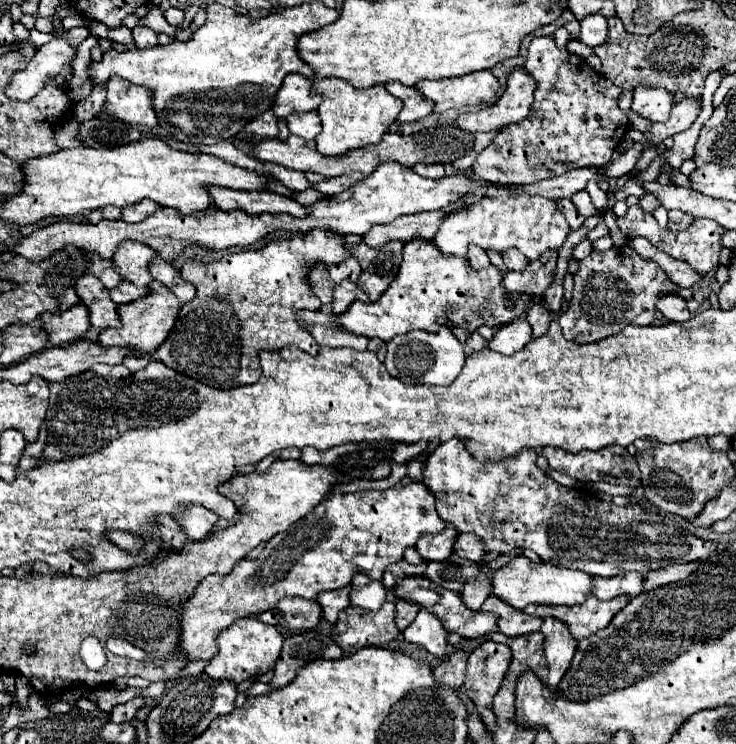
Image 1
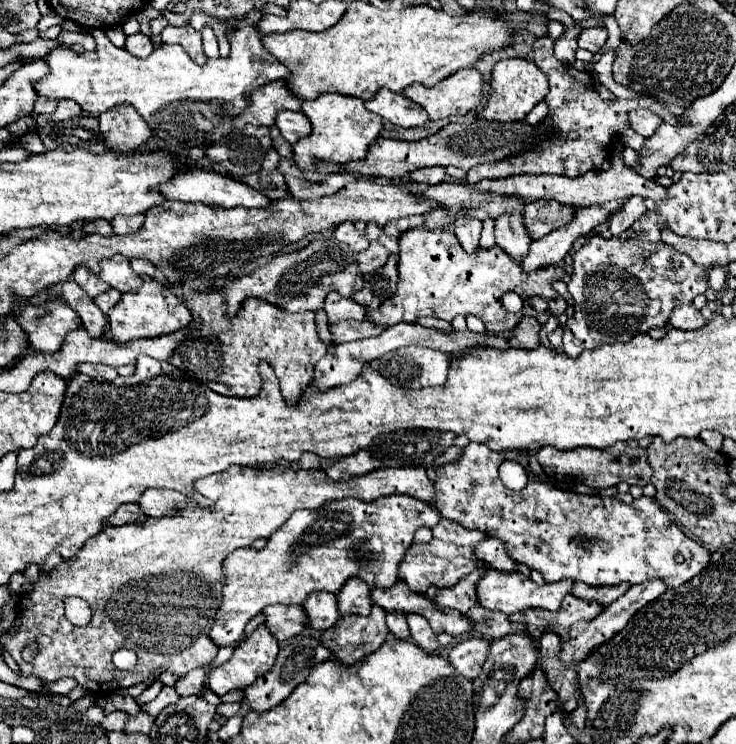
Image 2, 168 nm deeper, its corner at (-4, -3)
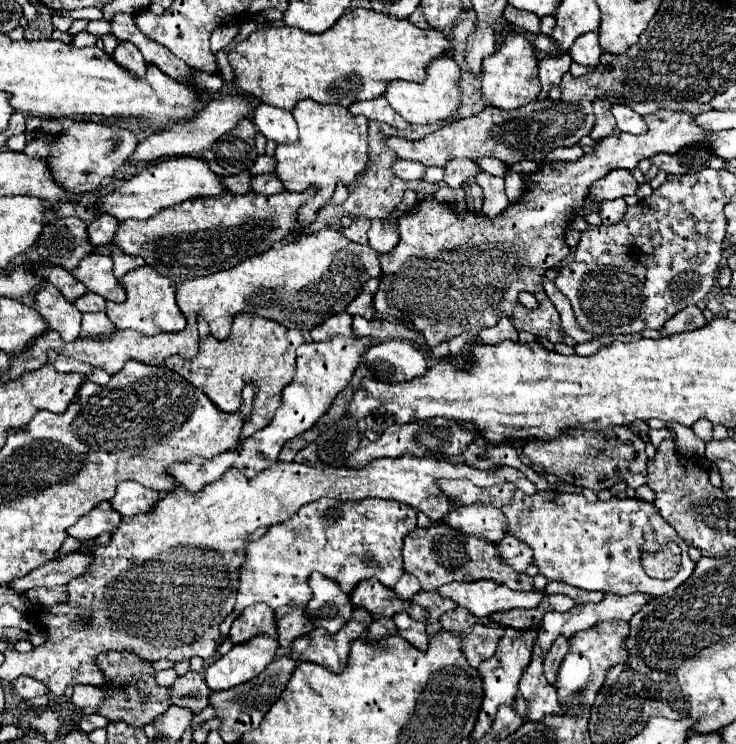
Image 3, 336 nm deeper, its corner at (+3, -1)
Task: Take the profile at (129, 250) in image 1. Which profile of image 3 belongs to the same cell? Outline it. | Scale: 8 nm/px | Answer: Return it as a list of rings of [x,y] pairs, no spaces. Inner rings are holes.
[[[90,253],[78,263],[72,275],[78,281],[82,281],[88,287],[88,291],[104,297],[106,301],[114,301],[114,303],[126,301],[126,291],[120,287],[118,279],[114,277],[112,259],[108,259],[106,255]]]

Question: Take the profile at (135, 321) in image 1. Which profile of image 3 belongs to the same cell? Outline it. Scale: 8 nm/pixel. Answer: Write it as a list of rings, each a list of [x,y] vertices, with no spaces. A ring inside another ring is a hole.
[[[144,265],[140,269],[134,269],[118,279],[120,285],[126,289],[126,301],[124,303],[108,303],[106,313],[110,321],[116,325],[116,329],[134,329],[144,335],[156,335],[156,333],[172,333],[182,331],[186,327],[186,317],[176,305],[176,285],[156,273],[156,269]]]

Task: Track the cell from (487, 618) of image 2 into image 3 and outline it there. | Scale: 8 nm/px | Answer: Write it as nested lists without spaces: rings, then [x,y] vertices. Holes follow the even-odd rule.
[[[456,607],[448,613],[444,613],[440,617],[440,623],[444,629],[450,629],[450,631],[456,631],[456,633],[468,633],[474,625],[474,617],[464,609],[464,607]]]

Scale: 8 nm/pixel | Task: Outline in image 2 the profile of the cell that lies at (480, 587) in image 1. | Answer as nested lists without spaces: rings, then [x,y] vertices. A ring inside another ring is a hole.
[[[467,575],[463,579],[459,579],[459,583],[455,583],[451,589],[439,589],[435,603],[441,607],[449,607],[449,609],[457,609],[459,613],[467,613],[471,607],[479,605],[477,599],[477,577],[479,575]]]

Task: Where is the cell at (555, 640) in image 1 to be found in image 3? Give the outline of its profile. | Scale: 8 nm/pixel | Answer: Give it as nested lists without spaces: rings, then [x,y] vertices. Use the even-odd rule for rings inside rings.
[[[534,645],[532,661],[520,679],[520,693],[526,699],[526,717],[530,721],[542,721],[546,715],[560,715],[556,689],[544,679],[542,673],[542,653],[538,645]]]

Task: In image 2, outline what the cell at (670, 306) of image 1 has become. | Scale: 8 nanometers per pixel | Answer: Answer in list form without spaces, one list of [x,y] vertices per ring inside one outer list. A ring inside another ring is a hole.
[[[685,305],[685,307],[675,307],[675,311],[671,311],[669,323],[671,323],[671,327],[675,327],[675,329],[691,331],[691,329],[703,327],[707,321],[703,319],[703,315],[701,315],[699,309],[695,309],[693,305]]]

